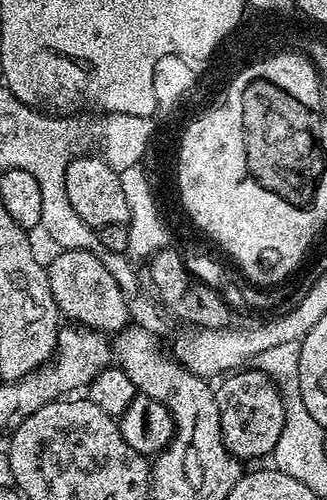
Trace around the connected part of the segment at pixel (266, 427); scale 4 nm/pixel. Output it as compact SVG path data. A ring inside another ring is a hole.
M242 368L237 372L230 372L221 379L222 387L219 385L214 391L214 399L220 412L220 428L222 429L222 439L226 445L226 450L233 458L247 460L246 458L262 458L273 455L276 448L276 440L280 440L280 432L284 432L284 416L286 409L282 403L282 393L278 390L278 385L264 372L253 368Z

